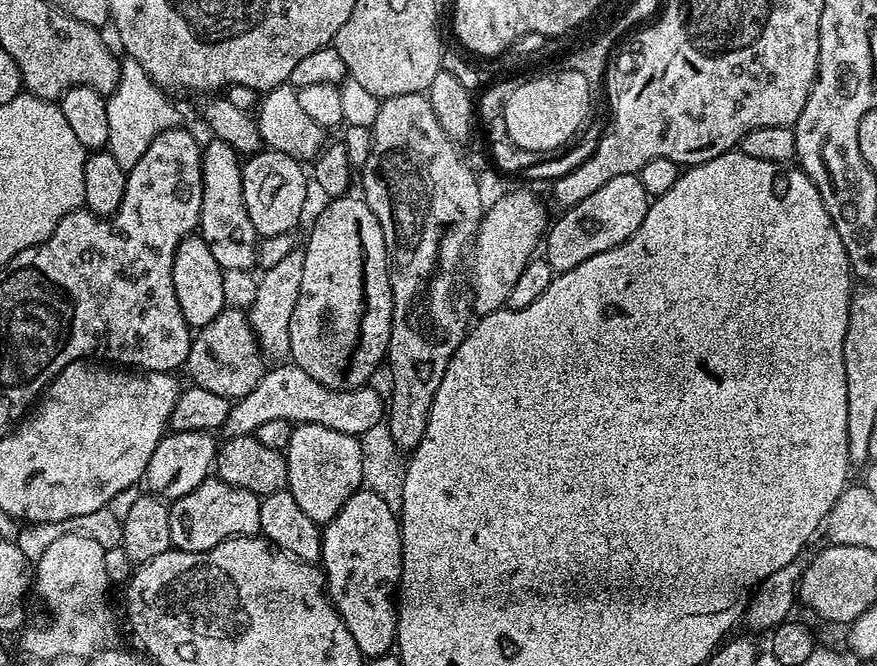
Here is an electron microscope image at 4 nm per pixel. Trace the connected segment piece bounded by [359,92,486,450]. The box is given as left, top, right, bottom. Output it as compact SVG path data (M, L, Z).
M415 92L387 97L371 129L370 158L366 158L359 176L364 187L362 198L370 210L374 210L378 226L382 226L382 238L386 238L392 291L392 326L386 357L386 369L392 375L392 400L390 396L386 404L386 425L397 447L411 450L417 448L426 434L434 394L438 394L446 366L450 366L454 350L458 350L466 335L466 324L452 309L452 283L456 280L460 259L461 264L465 259L466 246L476 239L486 199L480 193L480 184L471 166L456 149L457 141L442 130L442 122L438 122L438 114L434 114L427 95Z

